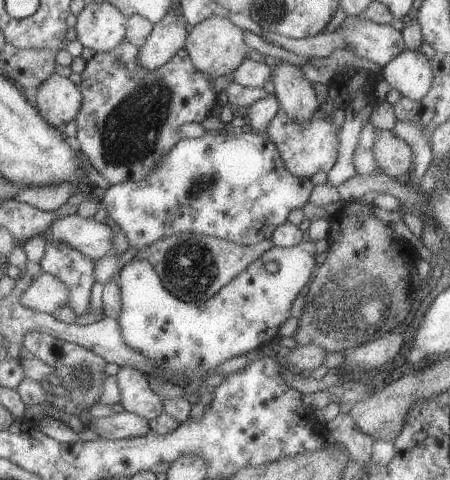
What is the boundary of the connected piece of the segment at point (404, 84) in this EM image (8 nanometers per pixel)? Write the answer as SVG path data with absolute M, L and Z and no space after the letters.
M405 48L382 67L381 73L391 88L415 101L426 96L433 83L431 60L420 49Z

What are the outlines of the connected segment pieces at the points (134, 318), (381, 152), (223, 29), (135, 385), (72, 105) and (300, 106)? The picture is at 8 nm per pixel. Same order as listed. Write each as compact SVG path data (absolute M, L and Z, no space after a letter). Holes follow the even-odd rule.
M306 239L301 243L298 243L293 247L279 247L274 245L270 250L267 250L256 262L253 262L246 270L242 271L238 276L235 276L226 286L223 286L218 293L214 296L208 298L208 300L203 300L198 303L189 303L183 300L180 300L177 296L174 296L167 288L164 288L162 280L158 276L158 273L154 270L151 261L146 259L140 259L138 256L133 258L129 263L123 265L120 271L120 277L117 280L120 288L121 288L121 301L123 302L122 312L118 318L118 322L128 346L131 346L133 349L142 352L148 358L151 358L153 363L157 364L157 369L159 370L159 374L155 375L156 377L160 376L164 379L167 379L169 382L175 384L173 378L176 375L180 375L183 377L186 375L189 380L187 381L187 386L192 383L200 383L206 376L210 374L214 374L215 368L222 364L225 360L230 360L231 358L245 355L250 351L255 351L256 349L260 349L265 345L268 345L274 339L278 338L278 331L280 327L288 318L291 317L290 309L292 308L292 304L294 304L294 300L298 298L298 294L302 292L302 288L311 282L311 278L313 277L313 270L318 265L316 262L317 246L315 242L312 242L310 239ZM266 262L276 262L279 264L279 269L277 272L270 274L270 272L266 271L264 268L264 264Z
M388 129L377 130L373 147L377 166L388 176L406 178L413 162L410 145Z
M214 15L189 28L184 48L198 70L217 78L234 72L246 59L250 48L244 41L244 33L245 30L236 26L230 19Z
M121 367L116 378L121 391L120 404L129 413L139 414L151 421L164 413L164 400L154 393L154 387L146 376L137 368Z
M56 73L35 91L33 99L47 120L63 130L65 124L77 120L83 111L85 96L74 80Z
M280 61L279 64L271 66L271 75L275 86L274 95L280 101L281 108L296 122L307 123L307 120L310 120L312 115L315 115L319 105L312 83L306 79L300 68L300 65L295 65L288 61Z

